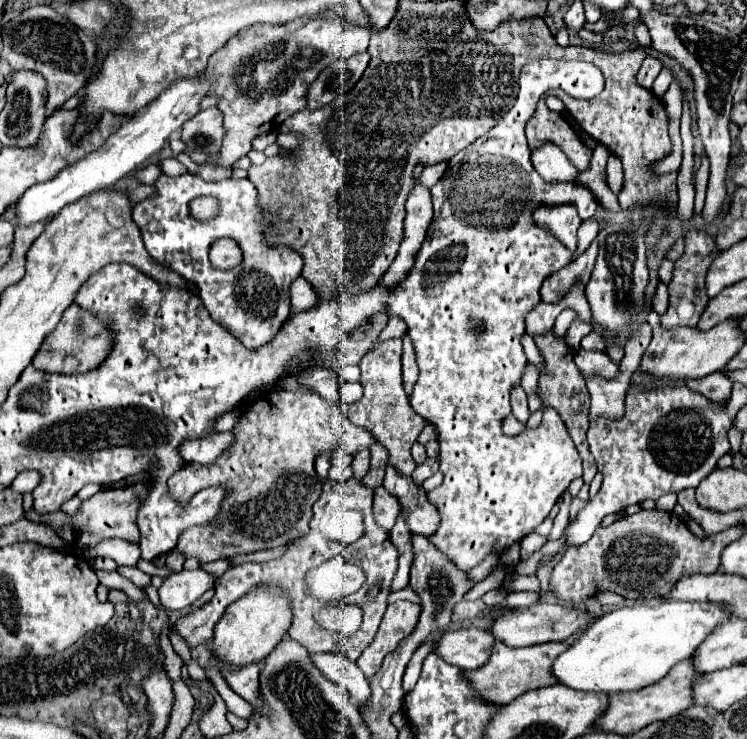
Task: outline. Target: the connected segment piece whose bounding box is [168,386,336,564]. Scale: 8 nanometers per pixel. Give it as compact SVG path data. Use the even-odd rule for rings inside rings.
M302 386L294 392L274 390L268 394L266 402L252 402L232 428L234 442L220 458L216 458L216 462L208 466L184 464L168 478L168 490L182 506L208 486L226 486L228 490L216 520L212 520L212 524L184 530L176 551L206 564L218 558L232 560L240 554L290 544L308 534L312 506L322 492L322 482L314 463L321 453L336 446L334 434L328 426L330 408L326 400L320 396L314 398L314 394L312 388Z

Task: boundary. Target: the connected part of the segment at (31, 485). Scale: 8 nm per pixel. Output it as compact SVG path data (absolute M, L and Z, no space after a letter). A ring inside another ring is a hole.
M24 470L24 472L20 472L16 476L16 480L12 482L10 488L14 492L24 494L24 492L32 492L38 484L40 484L40 472L36 472L36 470Z

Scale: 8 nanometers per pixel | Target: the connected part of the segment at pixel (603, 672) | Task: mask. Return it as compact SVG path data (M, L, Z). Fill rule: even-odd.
M664 602L656 606L634 604L616 608L594 620L566 652L562 652L552 672L574 690L596 692L635 691L662 680L672 666L692 658L692 652L724 620L730 620L728 604L714 602Z

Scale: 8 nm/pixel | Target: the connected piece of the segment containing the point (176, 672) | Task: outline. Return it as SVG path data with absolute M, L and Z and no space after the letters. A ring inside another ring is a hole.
M164 632L158 636L158 640L159 647L165 656L164 669L172 681L172 686L174 686L176 680L182 680L181 667L184 663L180 656L174 651L168 636Z

